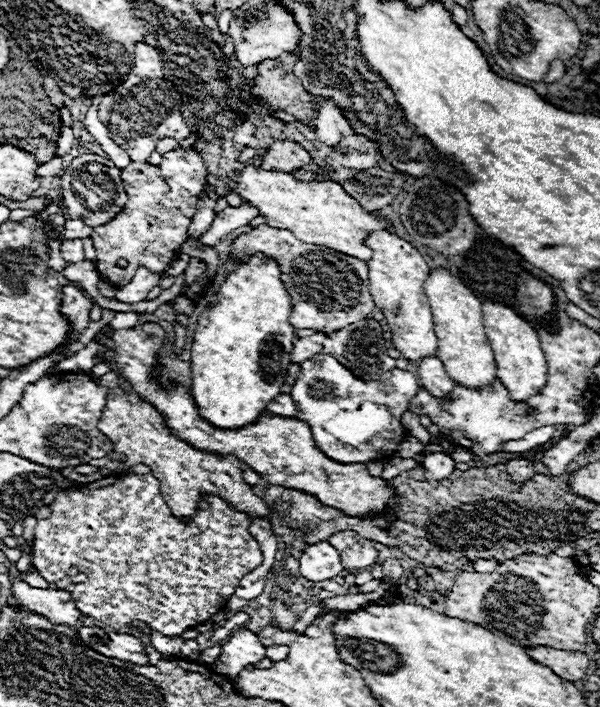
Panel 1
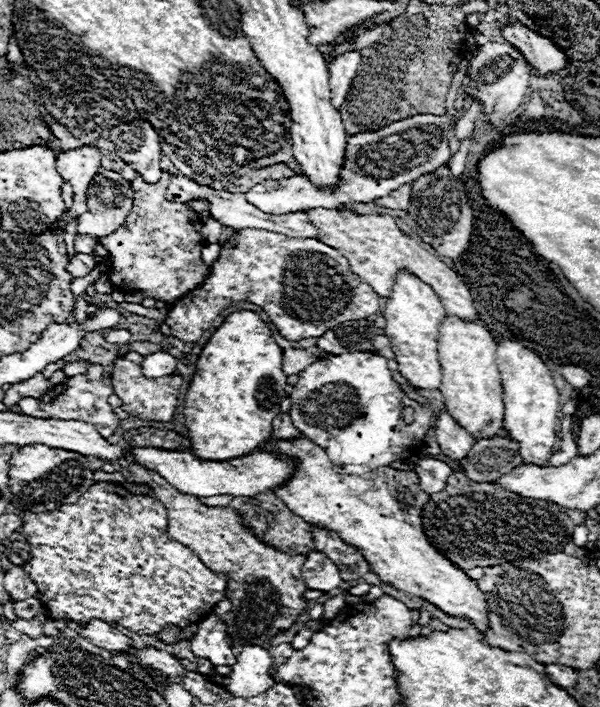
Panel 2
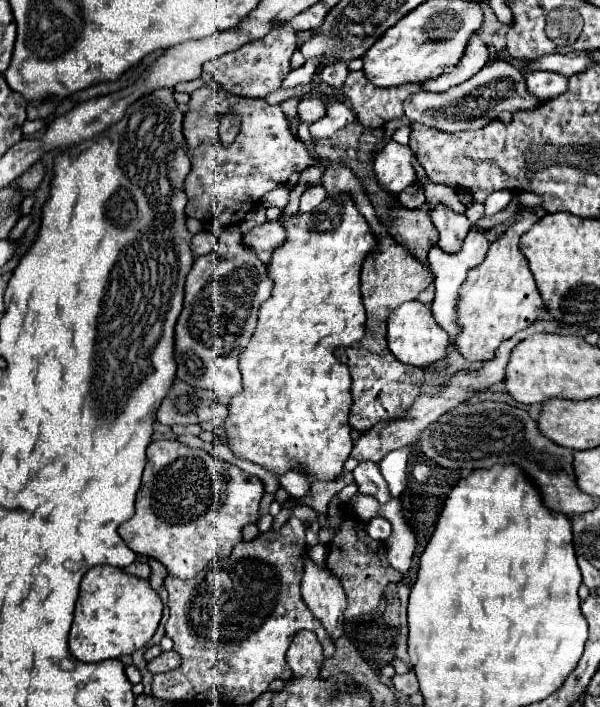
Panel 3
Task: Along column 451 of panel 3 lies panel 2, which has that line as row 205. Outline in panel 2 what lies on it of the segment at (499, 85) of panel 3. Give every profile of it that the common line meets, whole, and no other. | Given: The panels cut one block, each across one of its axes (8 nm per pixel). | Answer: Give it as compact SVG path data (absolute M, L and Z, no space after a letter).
M102 170L88 188L88 212L78 216L78 234L92 238L116 232L132 210L132 186L112 170Z

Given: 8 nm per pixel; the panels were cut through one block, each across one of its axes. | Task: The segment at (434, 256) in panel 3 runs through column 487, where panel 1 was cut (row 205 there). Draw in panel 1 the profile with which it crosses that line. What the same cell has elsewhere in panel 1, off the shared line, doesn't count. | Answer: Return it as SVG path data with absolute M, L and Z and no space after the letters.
M242 202L240 206L228 206L226 210L218 212L212 226L208 228L208 232L198 240L204 246L214 246L224 234L230 234L232 230L240 228L240 226L248 226L252 218L256 218L260 212L258 208L250 206L248 202Z

